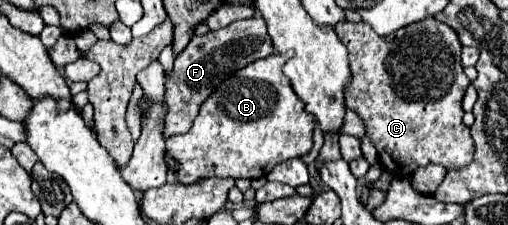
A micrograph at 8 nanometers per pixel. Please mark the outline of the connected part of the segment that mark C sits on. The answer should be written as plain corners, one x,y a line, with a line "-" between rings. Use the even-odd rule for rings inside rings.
428,17
424,21
398,29
392,35
380,37
364,21
340,21
334,31
348,47
350,57
352,83
346,89
346,107
364,121
366,137
374,143
378,151
378,161
386,171
396,173
398,177
410,177
416,169
424,165
436,163
444,165
446,169
460,169
472,163
472,135
470,127
466,127
462,121
462,99
470,85
470,79
460,65
462,45
458,41
458,35
448,25
436,21
434,17

